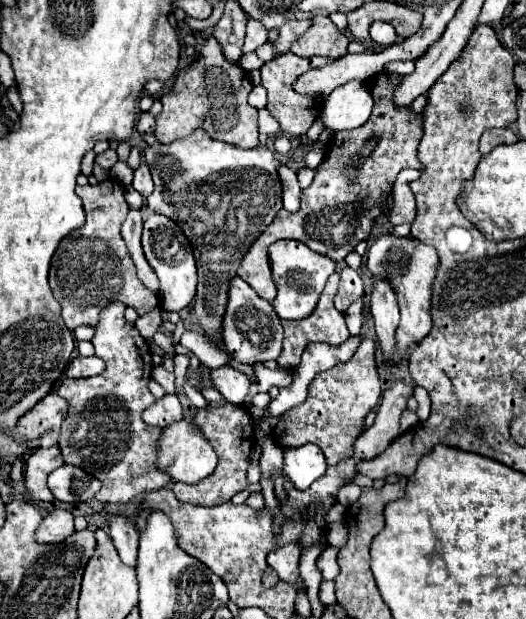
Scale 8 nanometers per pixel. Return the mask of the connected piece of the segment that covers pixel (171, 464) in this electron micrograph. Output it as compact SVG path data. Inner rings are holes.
M183 419L181 423L173 423L159 435L159 451L157 451L157 467L163 469L173 481L181 483L199 483L201 479L209 477L213 469L217 467L217 455L209 443L205 443L205 437L201 437L195 427Z

